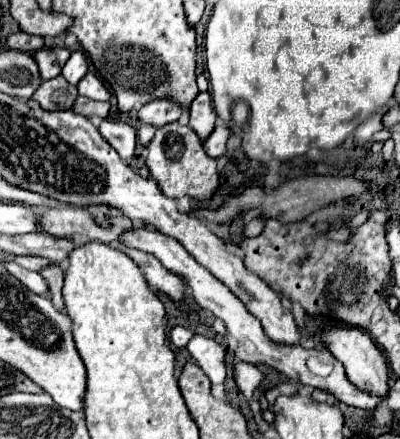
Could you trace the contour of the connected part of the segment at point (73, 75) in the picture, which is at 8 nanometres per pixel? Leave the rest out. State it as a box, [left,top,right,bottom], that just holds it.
[62,51,88,85]

